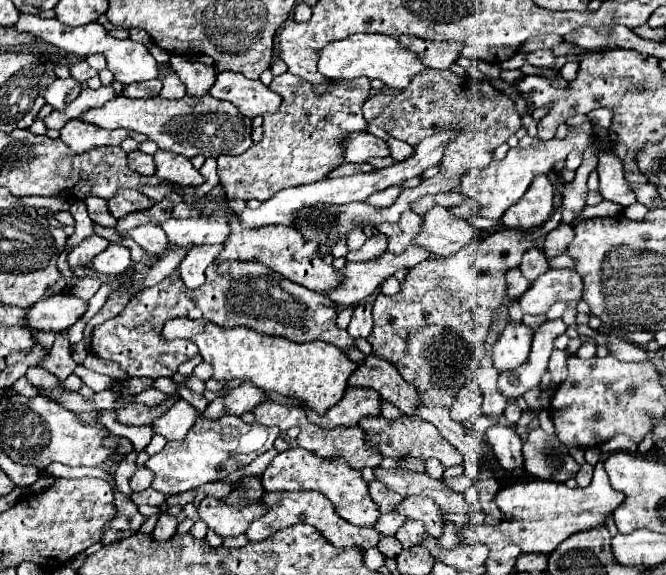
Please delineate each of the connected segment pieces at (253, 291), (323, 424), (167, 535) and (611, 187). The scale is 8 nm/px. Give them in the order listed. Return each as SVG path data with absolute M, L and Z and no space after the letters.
M224 262L212 264L206 270L204 286L190 290L182 284L178 270L174 270L160 284L142 290L134 302L128 302L124 312L96 326L92 332L92 352L100 358L114 360L130 376L174 376L178 366L199 353L198 347L185 339L166 341L160 330L168 318L204 318L222 328L248 326L258 332L284 336L294 342L324 340L338 346L342 352L354 348L354 338L336 326L336 306L326 302L324 294L312 292L294 284L274 270L256 262Z
M346 388L344 398L332 406L326 414L318 414L310 406L304 406L308 420L318 424L320 428L338 428L338 426L354 426L364 416L380 414L380 394L370 388Z
M162 514L160 518L164 518L164 522L158 522L158 524L156 524L156 528L154 528L154 532L152 532L152 538L154 538L156 542L166 542L166 540L170 540L170 538L174 536L174 532L176 532L176 518L172 518L172 516L168 516L168 514Z
M604 150L598 154L598 168L600 176L600 194L604 200L612 200L620 206L636 204L636 194L630 188L630 182L624 178L622 160L614 156L610 150Z

